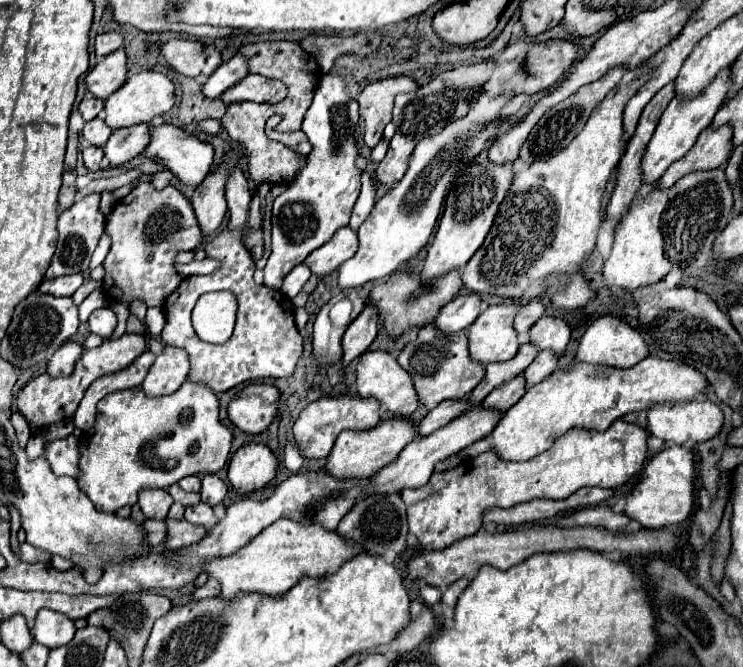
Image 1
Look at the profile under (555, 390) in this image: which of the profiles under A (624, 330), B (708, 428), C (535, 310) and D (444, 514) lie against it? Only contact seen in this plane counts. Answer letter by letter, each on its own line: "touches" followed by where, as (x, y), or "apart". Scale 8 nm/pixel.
A: touches (611, 366)
B: touches (674, 400)
C: apart
D: touches (543, 452)

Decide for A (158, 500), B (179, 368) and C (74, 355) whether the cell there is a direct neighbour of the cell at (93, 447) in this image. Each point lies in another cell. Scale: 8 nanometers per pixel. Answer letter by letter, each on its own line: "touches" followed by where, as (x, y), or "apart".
A: touches (149, 487)
B: touches (163, 394)
C: apart

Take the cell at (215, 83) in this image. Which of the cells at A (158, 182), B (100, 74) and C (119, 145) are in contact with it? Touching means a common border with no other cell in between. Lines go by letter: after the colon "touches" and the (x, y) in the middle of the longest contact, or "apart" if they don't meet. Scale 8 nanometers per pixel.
A: apart
B: apart
C: apart

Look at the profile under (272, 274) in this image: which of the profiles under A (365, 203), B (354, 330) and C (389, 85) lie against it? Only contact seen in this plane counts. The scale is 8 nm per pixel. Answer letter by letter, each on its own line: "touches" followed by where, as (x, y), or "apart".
A: touches (357, 198)
B: apart
C: touches (358, 108)

